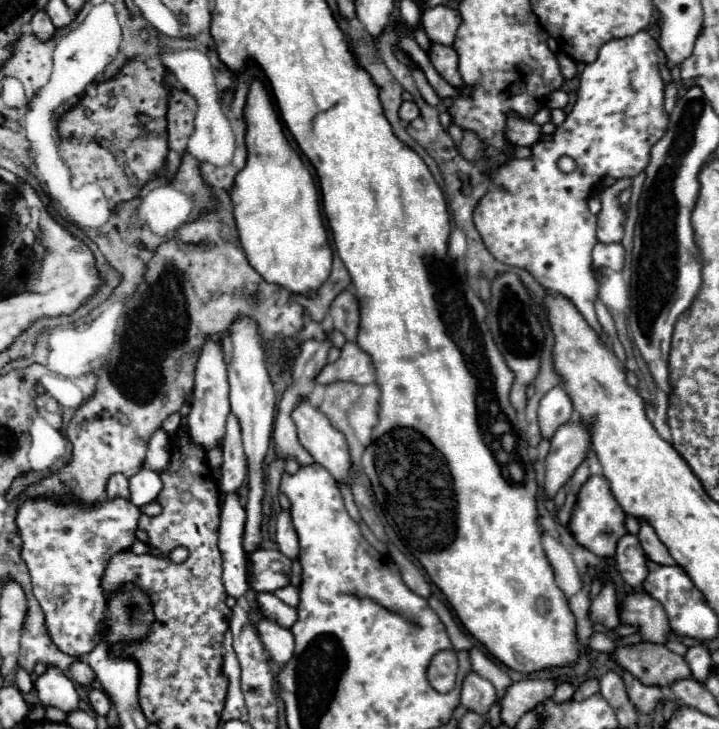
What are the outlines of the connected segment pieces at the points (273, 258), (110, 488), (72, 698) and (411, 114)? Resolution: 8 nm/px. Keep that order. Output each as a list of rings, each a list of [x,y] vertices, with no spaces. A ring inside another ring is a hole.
[[[253,82],[247,106],[247,164],[235,176],[231,200],[241,246],[249,264],[265,282],[285,288],[289,294],[315,296],[331,274],[331,248],[319,212],[319,196],[313,178],[299,154],[289,146],[279,116],[261,82]]]
[[[113,474],[107,482],[107,498],[115,498],[115,496],[129,498],[129,482],[123,474]]]
[[[47,666],[47,670],[37,678],[35,690],[43,706],[55,706],[63,712],[71,712],[79,706],[75,684],[57,666]]]
[[[403,102],[403,104],[401,104],[401,110],[399,110],[399,116],[401,116],[403,120],[407,120],[407,122],[419,118],[419,108],[417,108],[417,104],[415,104],[415,102]]]

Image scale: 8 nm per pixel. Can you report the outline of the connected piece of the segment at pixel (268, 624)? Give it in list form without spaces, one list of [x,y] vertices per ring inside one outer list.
[[[261,620],[257,624],[257,632],[265,650],[271,654],[271,660],[277,662],[279,666],[285,666],[291,660],[293,650],[295,650],[295,638],[291,630],[279,626],[277,622]]]

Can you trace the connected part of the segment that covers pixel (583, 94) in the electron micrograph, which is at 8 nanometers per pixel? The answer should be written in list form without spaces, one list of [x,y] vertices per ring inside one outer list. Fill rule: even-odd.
[[[645,30],[609,40],[601,46],[595,62],[587,64],[581,72],[581,84],[577,90],[577,102],[567,114],[565,122],[555,128],[549,140],[539,140],[531,146],[531,156],[523,160],[507,160],[491,172],[491,188],[479,200],[473,220],[491,254],[509,266],[525,268],[547,292],[567,298],[587,324],[599,332],[595,316],[597,282],[591,270],[591,250],[597,244],[595,222],[597,218],[587,208],[587,198],[593,184],[603,177],[635,178],[645,170],[651,146],[665,134],[669,114],[663,108],[663,80],[657,68],[659,44]],[[561,156],[569,156],[577,162],[575,172],[565,174],[557,162]]]

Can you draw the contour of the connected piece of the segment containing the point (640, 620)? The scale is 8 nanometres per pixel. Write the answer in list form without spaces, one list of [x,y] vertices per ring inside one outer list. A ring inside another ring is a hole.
[[[644,591],[629,594],[620,604],[619,616],[623,624],[639,626],[639,632],[645,642],[659,642],[663,644],[669,634],[669,622],[665,610],[655,598],[651,598]]]

